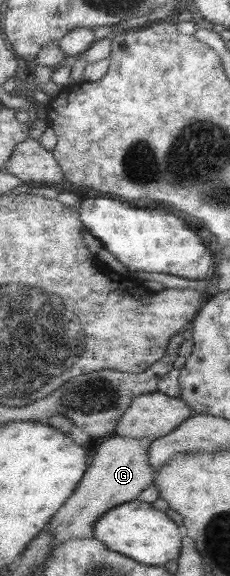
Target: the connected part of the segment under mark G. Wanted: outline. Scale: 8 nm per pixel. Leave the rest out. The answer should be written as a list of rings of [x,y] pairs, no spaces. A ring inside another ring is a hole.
[[[113,435],[99,446],[93,446],[93,455],[86,478],[78,486],[65,506],[55,514],[48,524],[52,534],[52,551],[62,542],[71,539],[87,539],[95,537],[95,525],[110,510],[133,502],[154,483],[154,470],[150,463],[149,451],[155,438],[129,438]]]

